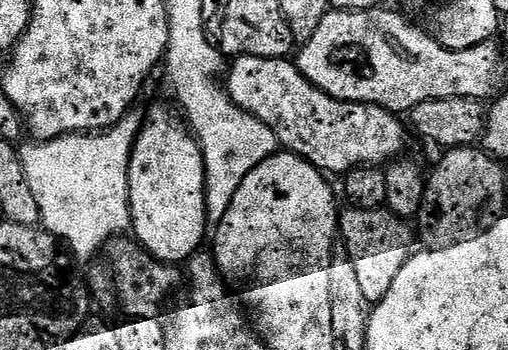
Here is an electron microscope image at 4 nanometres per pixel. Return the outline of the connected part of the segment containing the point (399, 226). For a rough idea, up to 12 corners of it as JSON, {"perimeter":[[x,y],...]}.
{"perimeter":[[349,207],[339,239],[376,305],[414,250],[388,209]]}

